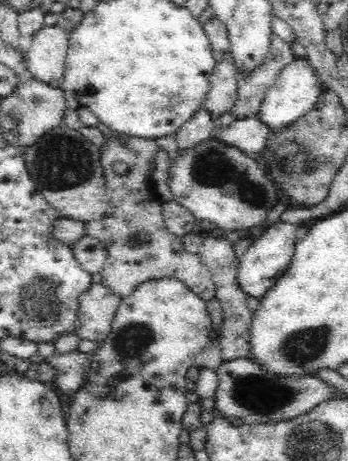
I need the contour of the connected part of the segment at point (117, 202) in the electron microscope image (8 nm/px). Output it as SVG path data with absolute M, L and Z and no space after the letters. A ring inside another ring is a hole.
M114 132L104 134L104 142L100 144L98 151L100 152L108 208L104 218L87 222L88 235L106 243L106 249L109 252L109 260L100 272L101 282L114 289L120 298L124 298L132 294L139 284L147 280L178 278L207 301L215 296L215 284L211 278L210 270L202 263L198 254L192 254L183 247L181 237L174 236L165 227L162 200L157 197L156 190L153 189L152 175L154 175L154 168L156 169L156 156L162 150L163 148L160 148L160 144L154 139L136 138L124 134L114 134Z

